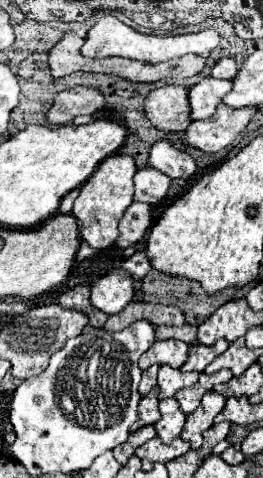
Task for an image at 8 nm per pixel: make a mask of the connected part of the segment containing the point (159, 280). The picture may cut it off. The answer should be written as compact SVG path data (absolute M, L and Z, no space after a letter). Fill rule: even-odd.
M160 270L148 272L148 276L142 278L142 292L144 302L156 302L156 304L176 304L186 314L186 324L198 326L208 318L220 304L232 300L238 292L238 288L226 288L216 294L204 292L200 282L188 280L184 276L172 276Z

